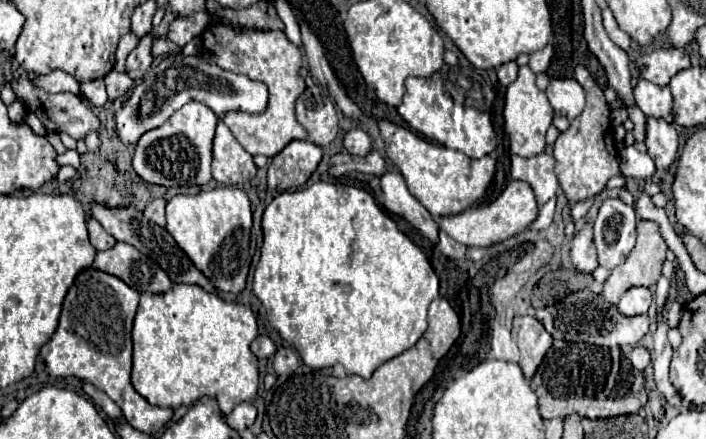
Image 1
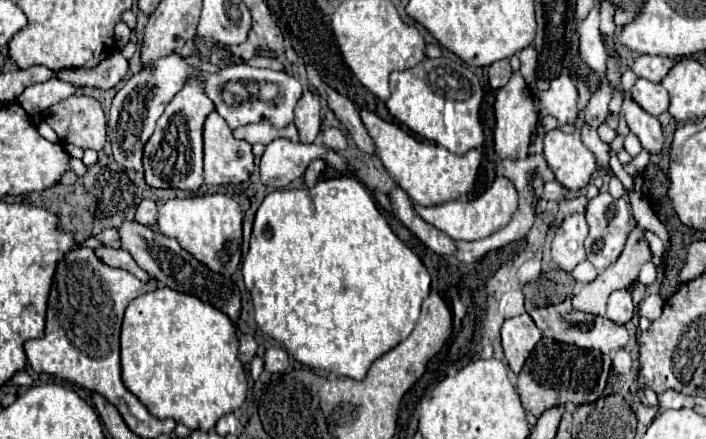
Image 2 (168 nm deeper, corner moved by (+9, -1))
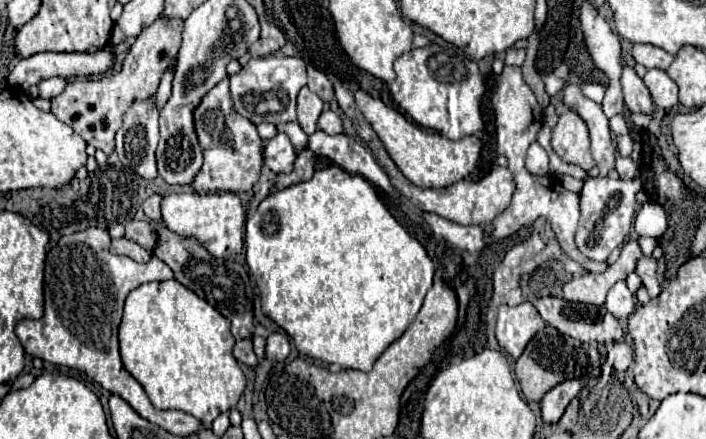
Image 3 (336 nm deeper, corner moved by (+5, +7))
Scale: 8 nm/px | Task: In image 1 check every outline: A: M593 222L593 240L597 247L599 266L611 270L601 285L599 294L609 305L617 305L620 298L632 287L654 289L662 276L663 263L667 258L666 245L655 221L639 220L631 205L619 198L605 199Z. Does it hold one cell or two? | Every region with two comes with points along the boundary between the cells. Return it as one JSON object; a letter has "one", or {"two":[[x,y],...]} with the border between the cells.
{"A":{"two":[[638,219],[636,221],[634,245],[624,260],[611,270]]}}

